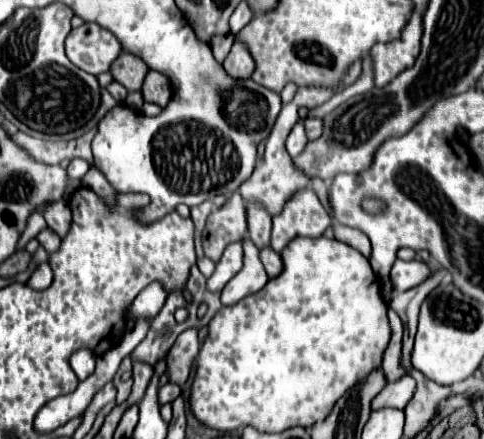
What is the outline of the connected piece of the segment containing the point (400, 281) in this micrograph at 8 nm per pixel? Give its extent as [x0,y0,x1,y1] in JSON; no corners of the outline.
[391,260,431,292]

